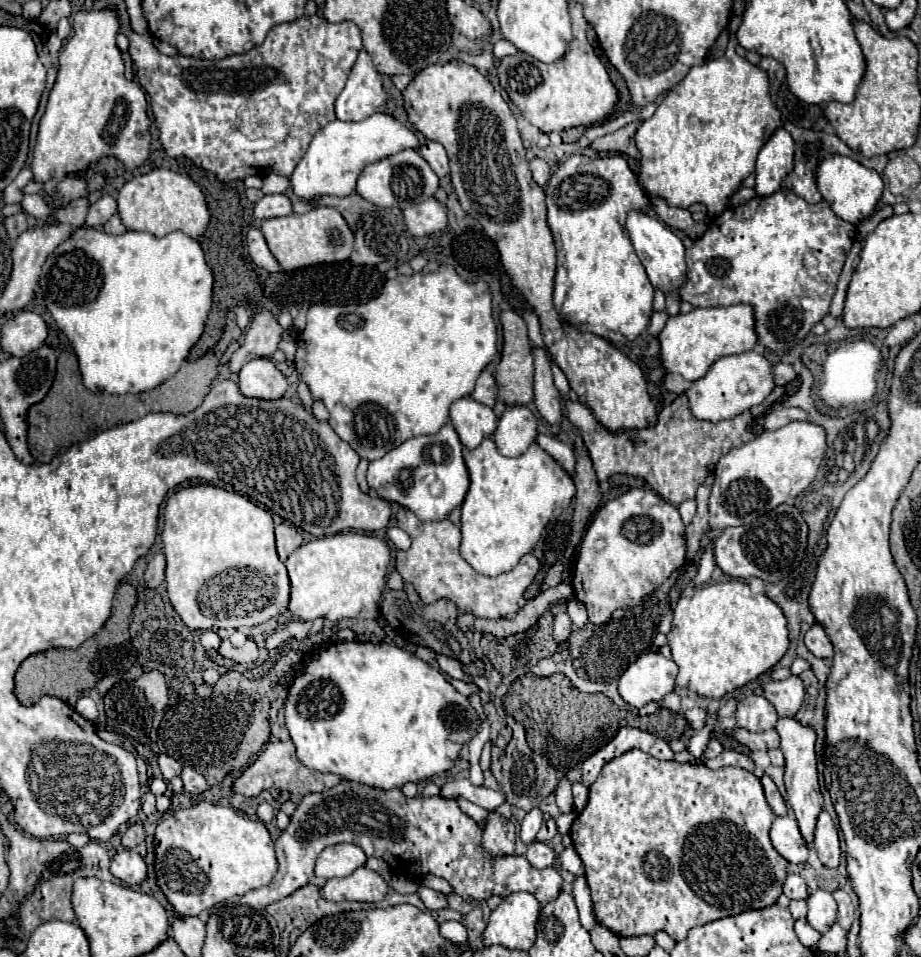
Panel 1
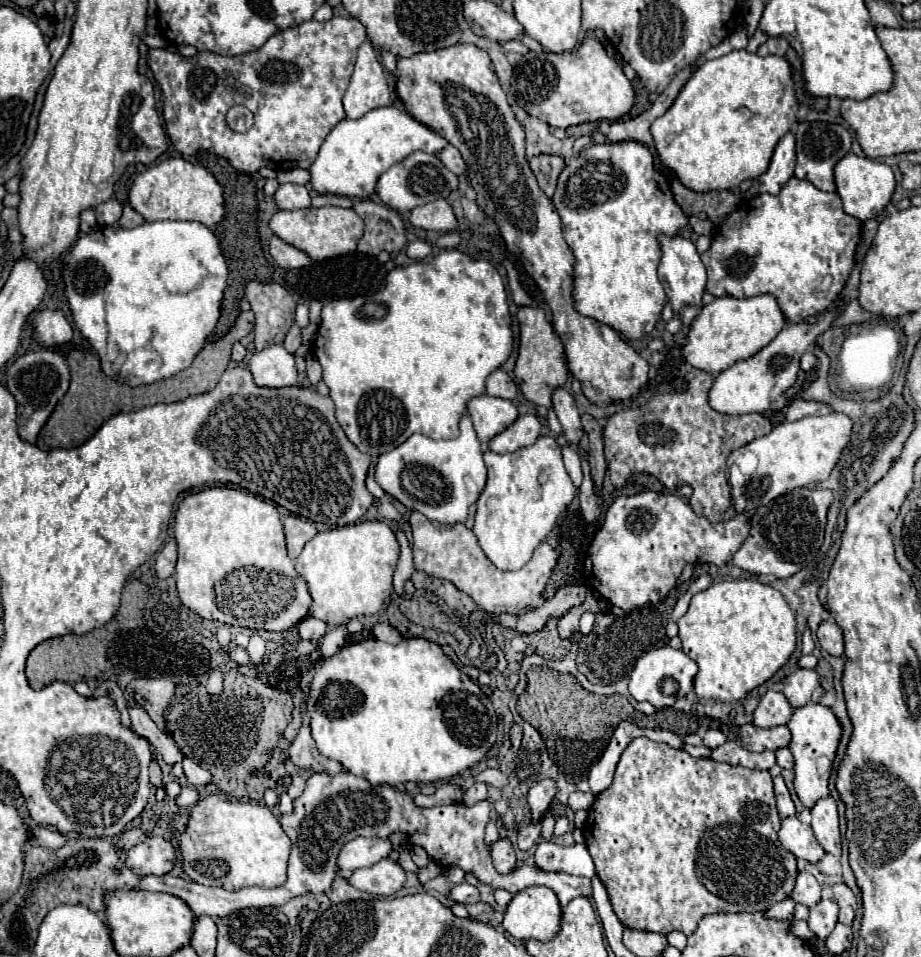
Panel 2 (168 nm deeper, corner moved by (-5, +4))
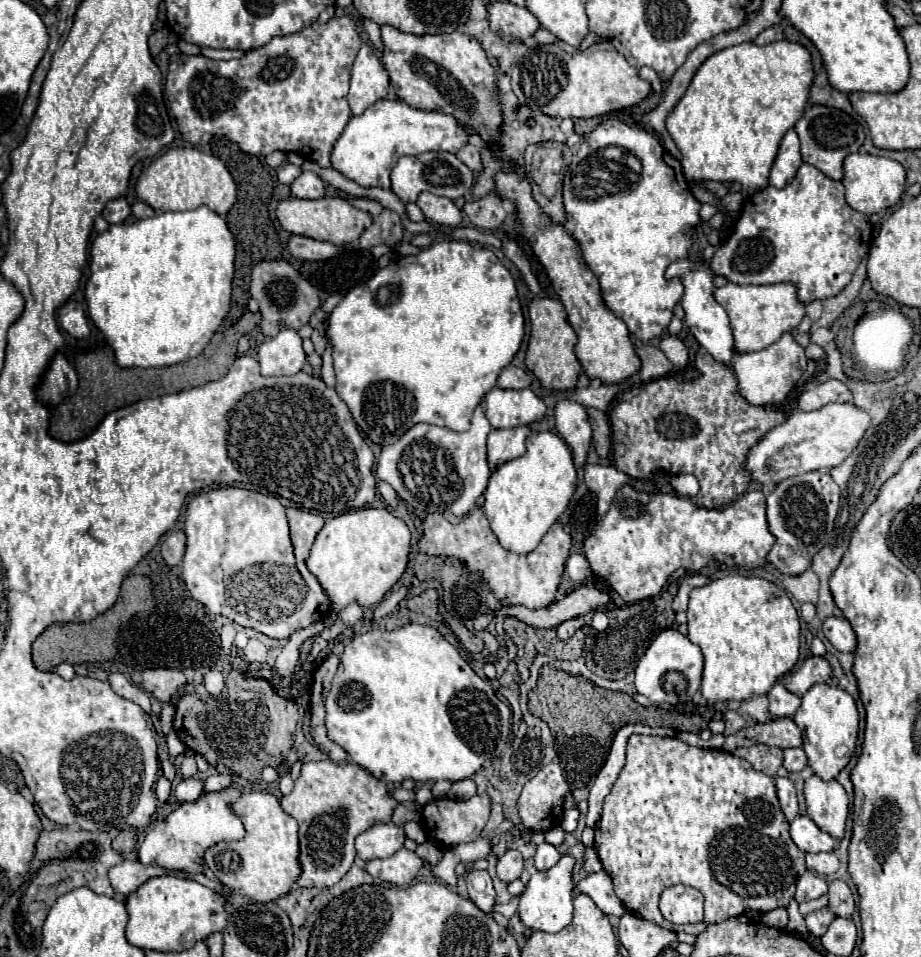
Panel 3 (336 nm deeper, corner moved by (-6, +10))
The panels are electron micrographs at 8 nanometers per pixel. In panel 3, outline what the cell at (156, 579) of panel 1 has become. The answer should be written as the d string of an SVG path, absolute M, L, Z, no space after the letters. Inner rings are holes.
M174 530L166 534L162 540L162 558L168 566L176 566L182 562L184 556L184 546L186 546L186 536L182 530Z

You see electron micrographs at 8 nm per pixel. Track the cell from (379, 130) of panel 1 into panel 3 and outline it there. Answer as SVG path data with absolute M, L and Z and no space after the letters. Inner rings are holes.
M378 100L372 106L368 106L362 116L352 116L350 118L344 132L334 142L330 162L332 162L334 170L342 172L342 176L346 176L348 180L352 180L352 182L356 182L364 188L384 188L384 190L388 190L390 188L390 170L398 162L398 158L408 156L408 154L422 154L422 152L428 152L428 150L456 154L456 150L460 150L460 146L466 144L466 142L468 142L466 130L456 122L456 118L452 118L448 114L442 114L442 112L436 112L436 110L434 112L416 110L402 100Z

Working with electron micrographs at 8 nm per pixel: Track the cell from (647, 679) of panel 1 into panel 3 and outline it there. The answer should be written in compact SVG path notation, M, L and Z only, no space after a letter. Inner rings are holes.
M662 630L656 640L650 644L646 654L636 666L636 680L634 686L638 694L646 696L652 704L682 704L690 700L696 690L700 688L702 678L702 666L704 658L696 644L692 644L686 636L682 636L678 630Z

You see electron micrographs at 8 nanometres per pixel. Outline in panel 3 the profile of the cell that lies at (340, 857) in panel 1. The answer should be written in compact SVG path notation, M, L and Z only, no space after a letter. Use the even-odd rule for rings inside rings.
M392 822L376 824L356 838L356 854L362 860L388 858L404 846L404 838L404 830L394 826Z

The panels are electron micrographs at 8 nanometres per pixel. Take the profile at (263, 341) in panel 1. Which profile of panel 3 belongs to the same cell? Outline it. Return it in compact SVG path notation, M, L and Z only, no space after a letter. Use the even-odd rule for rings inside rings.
M274 260L274 262L258 262L252 268L252 282L250 282L250 296L260 304L260 330L266 338L276 336L282 328L298 330L308 324L312 312L320 306L318 288L314 288L308 280L304 280L288 262Z

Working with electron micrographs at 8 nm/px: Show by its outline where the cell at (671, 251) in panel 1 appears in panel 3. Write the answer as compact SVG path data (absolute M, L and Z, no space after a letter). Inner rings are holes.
M692 256L688 258L680 258L676 262L672 262L664 274L668 280L678 278L684 286L684 296L680 300L682 308L684 308L684 322L690 328L690 332L694 334L694 338L700 342L700 346L704 346L718 362L728 364L734 348L732 348L732 330L730 330L730 320L728 314L724 312L724 308L714 300L712 294L712 272L706 266L704 260L694 260Z

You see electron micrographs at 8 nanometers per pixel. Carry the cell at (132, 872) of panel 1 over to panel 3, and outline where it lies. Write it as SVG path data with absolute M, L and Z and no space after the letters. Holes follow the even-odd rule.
M226 788L220 792L208 792L196 802L184 802L178 810L168 814L162 822L156 822L154 828L146 834L138 850L138 860L142 864L158 864L168 870L188 870L202 872L202 856L208 846L216 842L240 840L244 836L244 826L236 814L232 814L230 804L240 796L236 788Z

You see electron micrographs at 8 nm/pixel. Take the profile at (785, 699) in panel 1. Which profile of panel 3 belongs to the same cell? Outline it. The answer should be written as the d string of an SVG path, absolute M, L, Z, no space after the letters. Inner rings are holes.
M808 658L800 664L798 670L794 670L786 676L784 686L786 686L786 690L790 690L796 696L804 696L814 684L830 678L830 672L832 672L832 668L824 658Z

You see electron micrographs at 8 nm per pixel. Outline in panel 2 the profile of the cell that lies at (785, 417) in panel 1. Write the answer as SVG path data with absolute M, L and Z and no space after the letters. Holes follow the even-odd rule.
M795 398L787 410L785 410L785 418L787 420L801 420L805 416L821 416L821 414L831 414L831 406L817 402L817 400L805 400L805 398Z

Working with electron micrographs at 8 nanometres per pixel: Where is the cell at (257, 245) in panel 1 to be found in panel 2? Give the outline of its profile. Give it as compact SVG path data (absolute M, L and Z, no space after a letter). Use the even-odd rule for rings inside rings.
M273 236L271 242L269 242L269 252L271 256L275 258L275 262L285 268L285 270L291 270L291 268L305 268L309 266L313 260L299 248L283 242L281 238Z

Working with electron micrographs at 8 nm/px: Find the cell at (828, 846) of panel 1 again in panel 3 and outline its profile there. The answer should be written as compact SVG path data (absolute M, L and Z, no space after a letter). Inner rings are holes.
M816 776L806 780L804 798L808 816L816 822L820 830L840 840L844 836L844 824L848 816L848 794L836 782L824 782Z

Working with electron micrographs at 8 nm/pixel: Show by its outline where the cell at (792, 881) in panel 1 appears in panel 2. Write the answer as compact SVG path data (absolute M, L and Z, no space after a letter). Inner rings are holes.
M801 872L797 876L797 882L795 882L795 888L793 888L791 898L797 904L805 904L805 906L811 908L811 906L815 906L821 900L821 884L815 880L813 874Z

